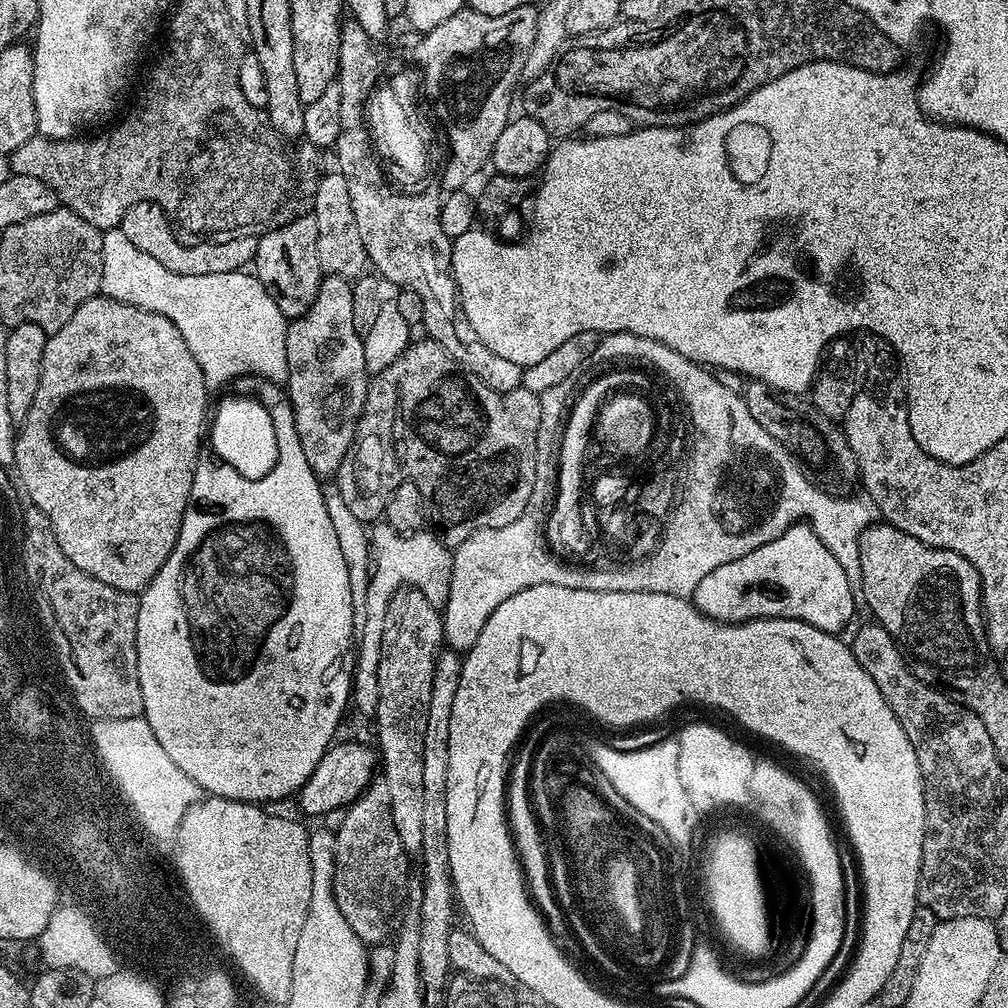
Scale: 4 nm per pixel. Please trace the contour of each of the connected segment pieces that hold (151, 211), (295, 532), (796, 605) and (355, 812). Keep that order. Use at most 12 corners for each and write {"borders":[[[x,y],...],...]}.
{"borders":[[[156,204],[130,206],[118,229],[174,274],[230,274],[255,261],[255,236],[179,240]],[[297,429],[201,451],[138,596],[142,715],[208,796],[295,797],[352,698]],[[811,523],[692,591],[720,624],[843,633],[858,596]],[[373,779],[334,831],[332,889],[365,946],[406,904],[410,856]]]}

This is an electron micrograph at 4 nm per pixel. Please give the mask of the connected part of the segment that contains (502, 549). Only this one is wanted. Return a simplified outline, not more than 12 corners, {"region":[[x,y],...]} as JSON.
{"region":[[574,389],[539,392],[534,490],[510,526],[454,549],[444,639],[478,642],[518,590],[544,582],[558,429]]}

